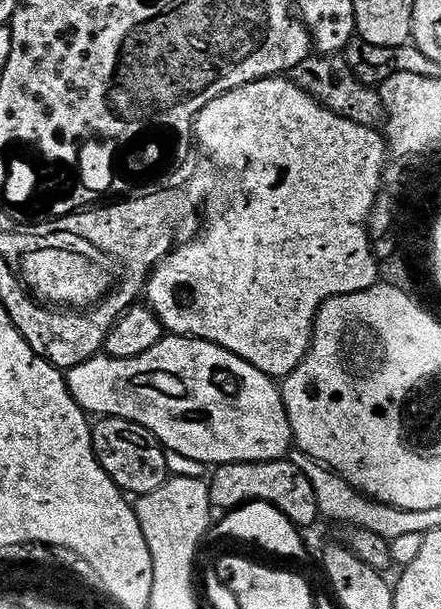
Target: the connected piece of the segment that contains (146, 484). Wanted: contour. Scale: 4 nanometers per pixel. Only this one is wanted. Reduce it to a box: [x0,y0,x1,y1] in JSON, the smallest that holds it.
[92,418,170,496]

